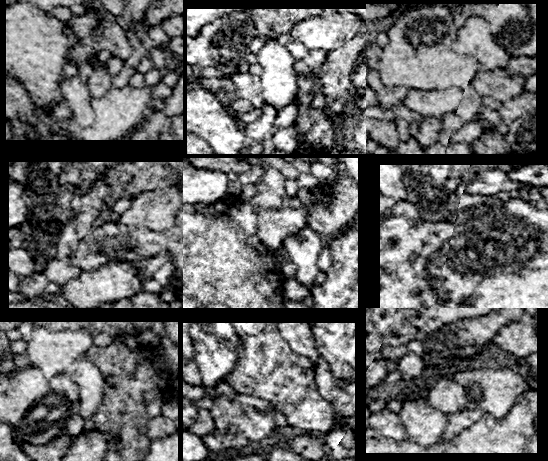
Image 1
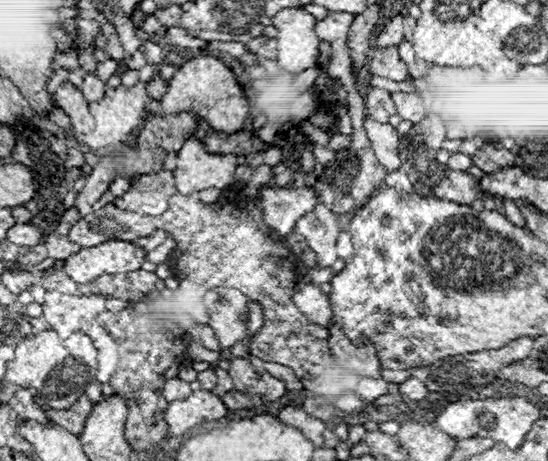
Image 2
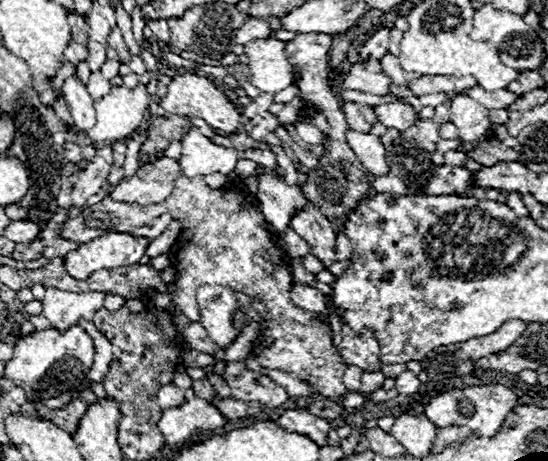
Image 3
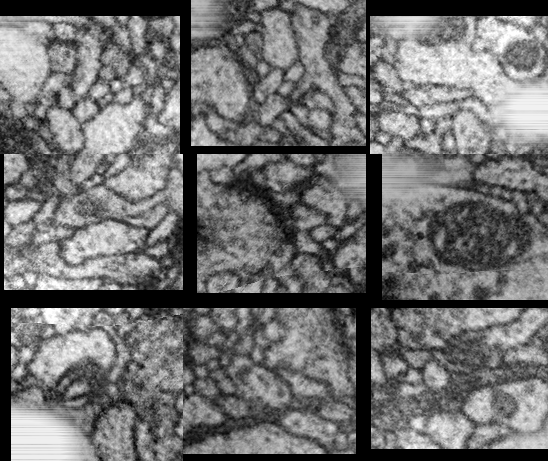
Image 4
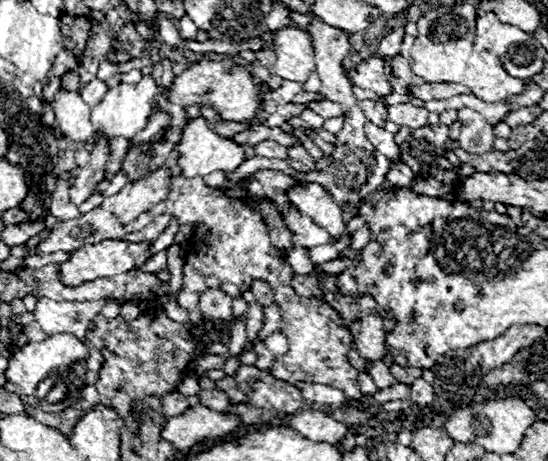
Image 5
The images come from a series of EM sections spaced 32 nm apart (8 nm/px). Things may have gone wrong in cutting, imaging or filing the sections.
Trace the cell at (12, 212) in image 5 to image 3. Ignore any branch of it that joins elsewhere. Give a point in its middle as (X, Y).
(17, 212)

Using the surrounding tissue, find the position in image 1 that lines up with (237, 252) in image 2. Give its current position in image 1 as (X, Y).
(226, 264)

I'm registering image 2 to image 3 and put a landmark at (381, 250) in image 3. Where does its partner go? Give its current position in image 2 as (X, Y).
(384, 249)

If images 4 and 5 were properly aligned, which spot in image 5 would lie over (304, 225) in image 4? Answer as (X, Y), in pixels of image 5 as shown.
(299, 242)

